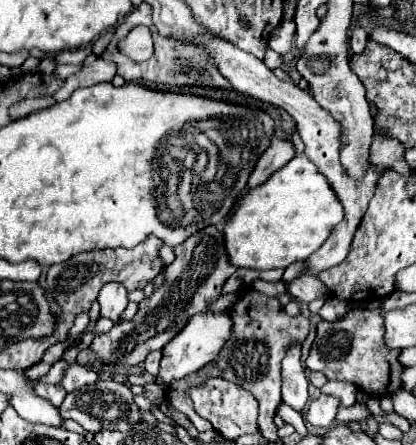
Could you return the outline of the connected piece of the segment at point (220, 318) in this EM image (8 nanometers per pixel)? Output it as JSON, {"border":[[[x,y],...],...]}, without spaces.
{"border":[[[203,312],[203,314],[195,314],[187,326],[163,348],[163,358],[159,364],[159,374],[157,374],[157,384],[161,388],[165,388],[171,380],[179,380],[187,374],[193,374],[197,370],[201,370],[203,366],[207,366],[209,362],[215,360],[215,356],[221,352],[221,348],[225,346],[225,342],[231,338],[231,318],[225,312]]]}

